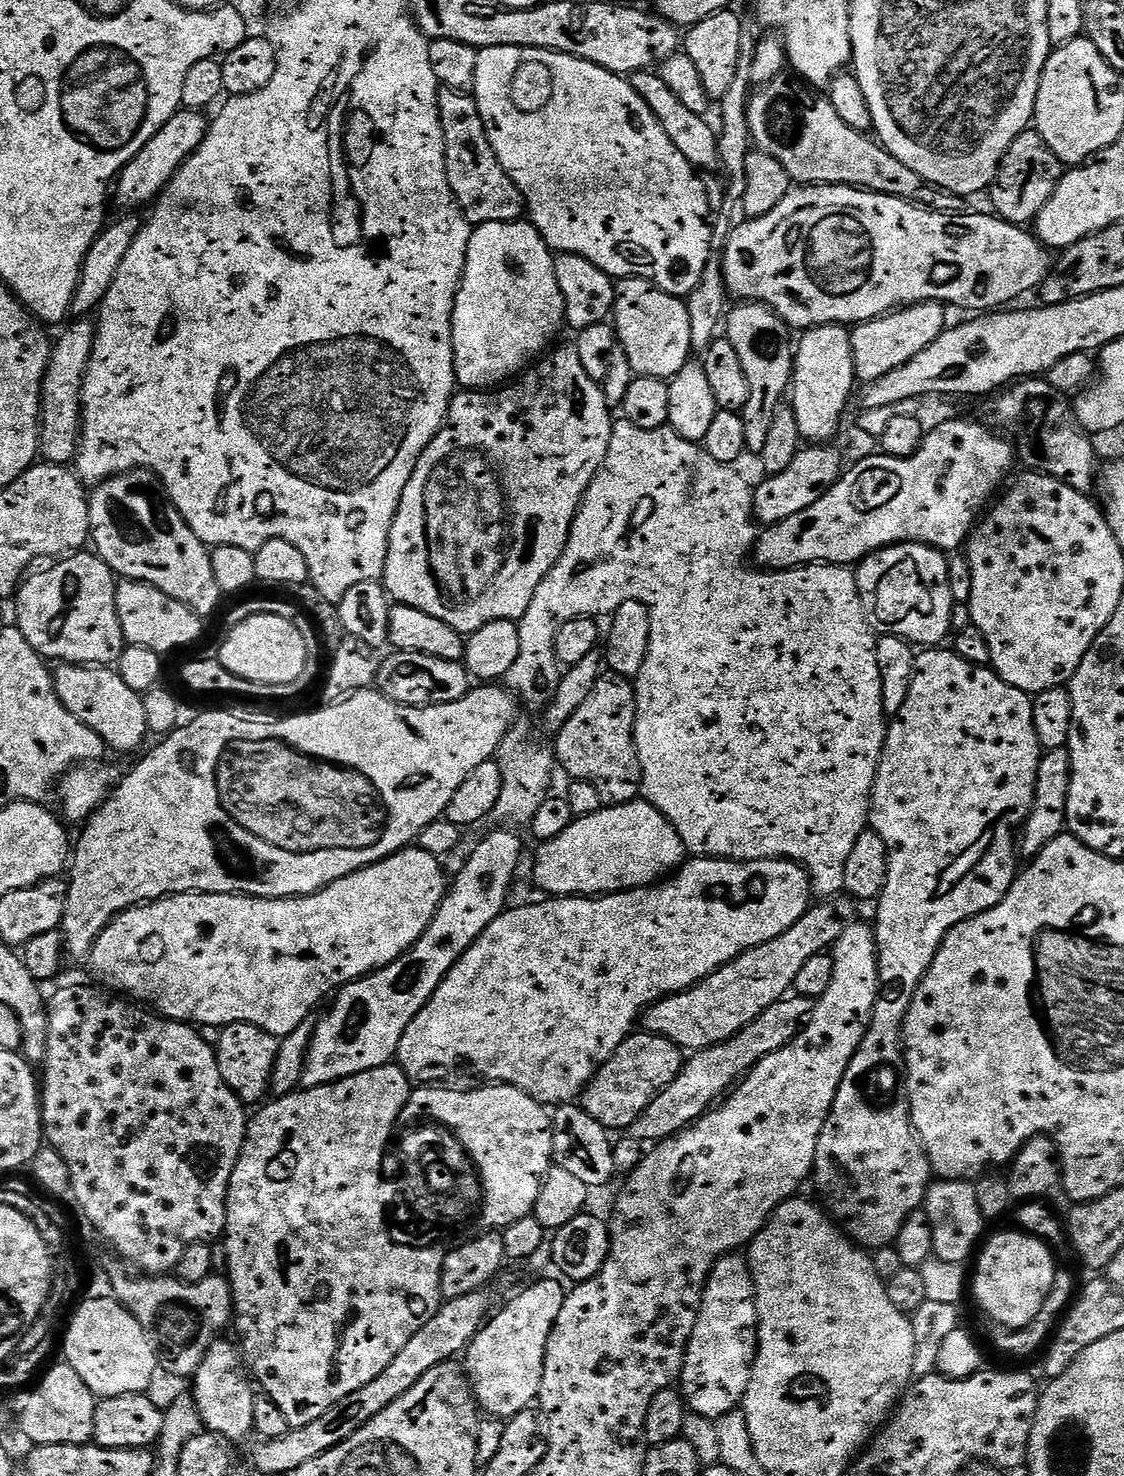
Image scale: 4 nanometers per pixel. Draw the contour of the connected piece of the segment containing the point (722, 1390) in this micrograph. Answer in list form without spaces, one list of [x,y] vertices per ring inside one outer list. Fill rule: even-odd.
[[[729,1254],[720,1257],[716,1261],[716,1265],[710,1270],[708,1281],[704,1283],[704,1292],[700,1295],[700,1309],[698,1310],[698,1318],[694,1322],[694,1330],[690,1334],[690,1342],[688,1349],[684,1355],[684,1365],[678,1377],[678,1391],[684,1398],[687,1411],[693,1416],[701,1416],[710,1421],[718,1421],[727,1412],[739,1409],[744,1402],[744,1395],[750,1386],[750,1374],[752,1373],[752,1364],[756,1360],[756,1287],[752,1281],[752,1269],[748,1266],[748,1261],[743,1255]]]

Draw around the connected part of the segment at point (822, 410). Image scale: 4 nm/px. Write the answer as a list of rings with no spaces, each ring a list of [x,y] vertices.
[[[823,324],[799,333],[792,357],[790,407],[794,410],[794,418],[798,418],[801,441],[813,445],[835,441],[832,439],[840,428],[840,419],[848,408],[848,399],[851,396],[853,399],[857,384],[852,333],[845,325]]]

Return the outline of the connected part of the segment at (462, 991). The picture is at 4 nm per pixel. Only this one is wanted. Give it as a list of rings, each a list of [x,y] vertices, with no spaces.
[[[692,858],[671,878],[665,879],[663,882],[657,882],[646,888],[630,888],[627,892],[609,892],[602,896],[557,896],[555,898],[540,898],[544,900],[538,901],[537,904],[524,904],[521,908],[509,907],[498,918],[494,918],[494,922],[490,922],[490,926],[486,926],[486,930],[482,930],[482,934],[471,946],[469,946],[466,950],[466,954],[462,954],[460,961],[458,961],[446,974],[446,978],[438,986],[438,990],[434,990],[430,1002],[426,1002],[426,1006],[422,1006],[422,1010],[414,1018],[414,1022],[410,1022],[410,1026],[406,1026],[406,1034],[402,1034],[402,1042],[396,1051],[396,1060],[410,1078],[416,1078],[419,1072],[424,1072],[427,1068],[465,1068],[466,1071],[473,1072],[476,1076],[481,1076],[481,1078],[484,1079],[481,1081],[509,1084],[518,1090],[522,1090],[527,1096],[534,1098],[539,1104],[545,1106],[559,1106],[573,1103],[573,1101],[583,1093],[584,1089],[588,1087],[591,1080],[594,1079],[598,1069],[618,1050],[618,1046],[622,1046],[622,1042],[633,1035],[642,1013],[648,1009],[651,1004],[656,1004],[660,1000],[663,1000],[665,996],[672,996],[676,992],[685,992],[686,989],[696,985],[699,980],[704,980],[710,974],[714,974],[714,970],[726,966],[731,960],[741,956],[746,950],[750,950],[754,946],[762,946],[766,942],[778,938],[778,934],[790,930],[790,926],[794,926],[794,922],[798,922],[798,918],[802,918],[802,914],[808,912],[810,901],[813,899],[813,896],[812,882],[808,879],[808,873],[793,860],[745,860],[741,862],[738,860],[717,860],[715,858]]]

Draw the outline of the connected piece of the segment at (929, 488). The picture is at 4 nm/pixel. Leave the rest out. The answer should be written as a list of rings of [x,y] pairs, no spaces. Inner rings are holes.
[[[948,420],[927,433],[924,443],[912,456],[898,458],[875,454],[853,463],[841,475],[840,481],[814,502],[814,506],[806,506],[806,510],[785,518],[783,522],[767,525],[757,535],[755,567],[769,572],[785,572],[788,568],[802,568],[806,564],[852,566],[880,548],[909,542],[929,544],[945,554],[963,549],[982,509],[993,499],[992,491],[1003,482],[1012,458],[1014,462],[1014,450],[1012,454],[1011,446],[1003,440],[1005,437],[972,420]]]

